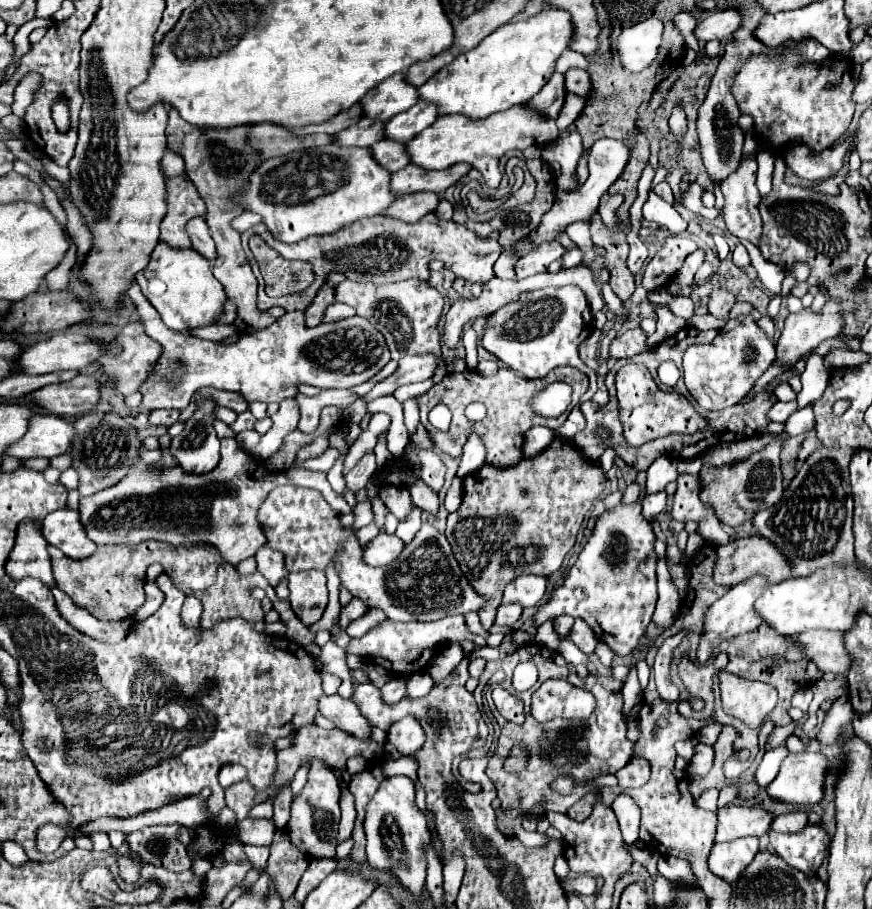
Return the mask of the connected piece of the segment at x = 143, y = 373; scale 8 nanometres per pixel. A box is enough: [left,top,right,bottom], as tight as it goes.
[98,320,162,396]

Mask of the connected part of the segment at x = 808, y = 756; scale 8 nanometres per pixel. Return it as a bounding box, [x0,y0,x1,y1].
[766,752,828,804]

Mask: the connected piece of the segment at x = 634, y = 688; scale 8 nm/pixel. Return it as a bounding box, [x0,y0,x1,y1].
[622,663,642,725]

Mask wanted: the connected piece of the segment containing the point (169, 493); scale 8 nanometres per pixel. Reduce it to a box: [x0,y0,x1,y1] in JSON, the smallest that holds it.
[78,440,350,564]

